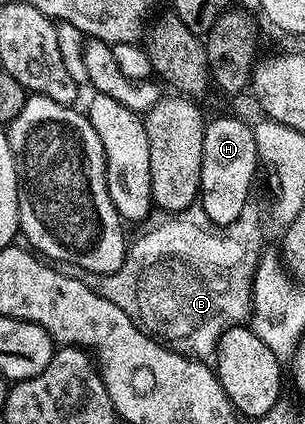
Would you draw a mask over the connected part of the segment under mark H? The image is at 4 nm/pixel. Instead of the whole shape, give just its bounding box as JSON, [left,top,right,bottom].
[199,116,259,227]

